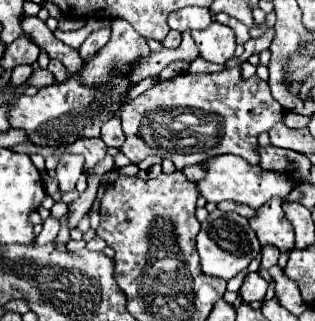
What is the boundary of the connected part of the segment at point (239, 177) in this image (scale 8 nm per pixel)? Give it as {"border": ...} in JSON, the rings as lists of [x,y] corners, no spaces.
{"border":[[[221,155],[221,157],[213,157],[207,161],[207,175],[203,181],[197,183],[199,193],[213,203],[221,203],[221,201],[239,201],[245,203],[253,209],[259,209],[261,205],[265,205],[269,199],[279,197],[285,199],[291,189],[295,189],[299,185],[299,181],[295,181],[293,177],[285,175],[285,173],[275,173],[275,171],[265,171],[259,165],[251,165],[241,157],[233,157],[233,155]]]}

